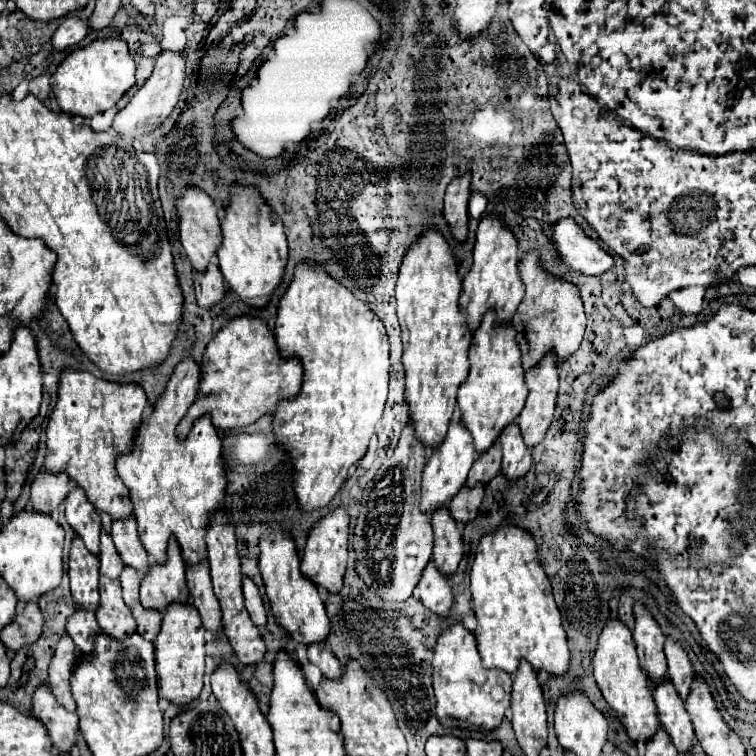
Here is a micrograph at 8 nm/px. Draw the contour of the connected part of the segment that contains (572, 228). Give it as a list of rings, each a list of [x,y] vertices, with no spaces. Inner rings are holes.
[[[562,218],[552,224],[552,244],[560,262],[578,274],[598,276],[614,266],[614,258],[588,238],[572,218]]]

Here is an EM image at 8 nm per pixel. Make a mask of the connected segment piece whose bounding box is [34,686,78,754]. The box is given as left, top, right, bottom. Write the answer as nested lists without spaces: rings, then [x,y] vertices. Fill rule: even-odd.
[[[46,686],[34,692],[34,716],[46,726],[52,744],[68,754],[76,746],[78,736],[78,716],[64,710]]]

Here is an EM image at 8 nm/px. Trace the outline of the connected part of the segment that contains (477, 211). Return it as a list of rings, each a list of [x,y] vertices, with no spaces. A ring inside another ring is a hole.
[[[472,194],[470,196],[470,206],[468,206],[470,218],[480,218],[484,214],[484,208],[486,208],[486,198],[482,194]]]

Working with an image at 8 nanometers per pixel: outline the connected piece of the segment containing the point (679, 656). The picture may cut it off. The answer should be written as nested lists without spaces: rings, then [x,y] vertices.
[[[666,638],[664,654],[666,654],[666,660],[668,660],[668,676],[670,676],[670,682],[674,684],[678,696],[682,700],[686,700],[688,694],[690,694],[690,686],[694,682],[692,664],[690,664],[684,648],[678,642],[674,642],[672,638]]]

